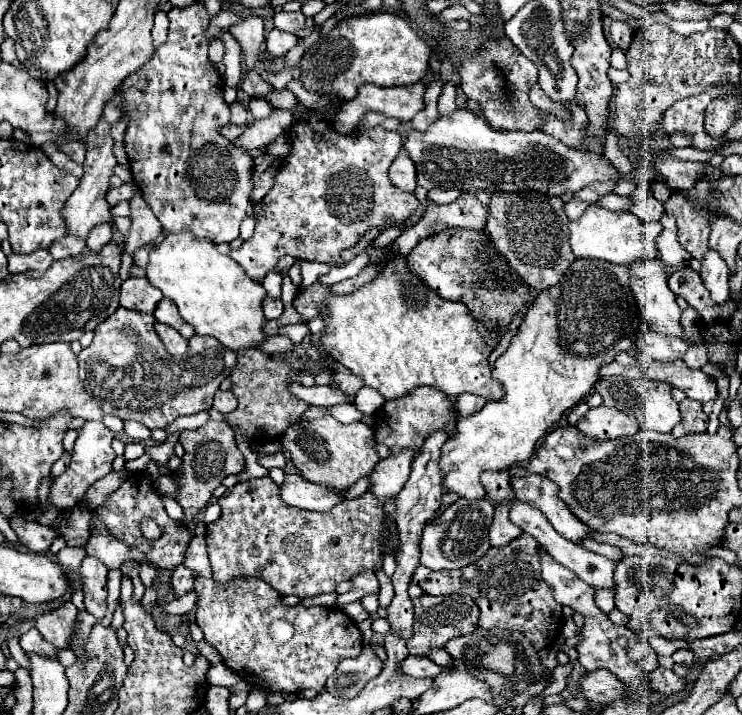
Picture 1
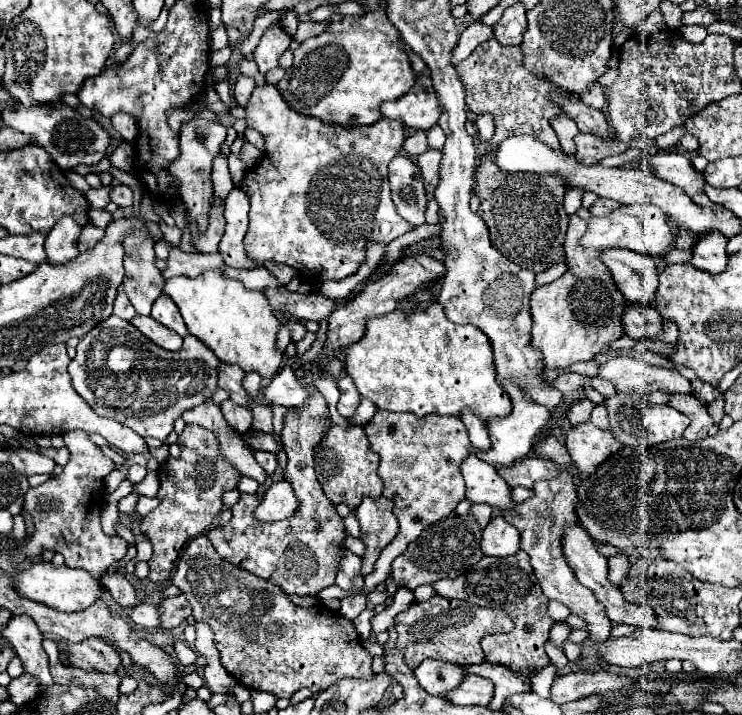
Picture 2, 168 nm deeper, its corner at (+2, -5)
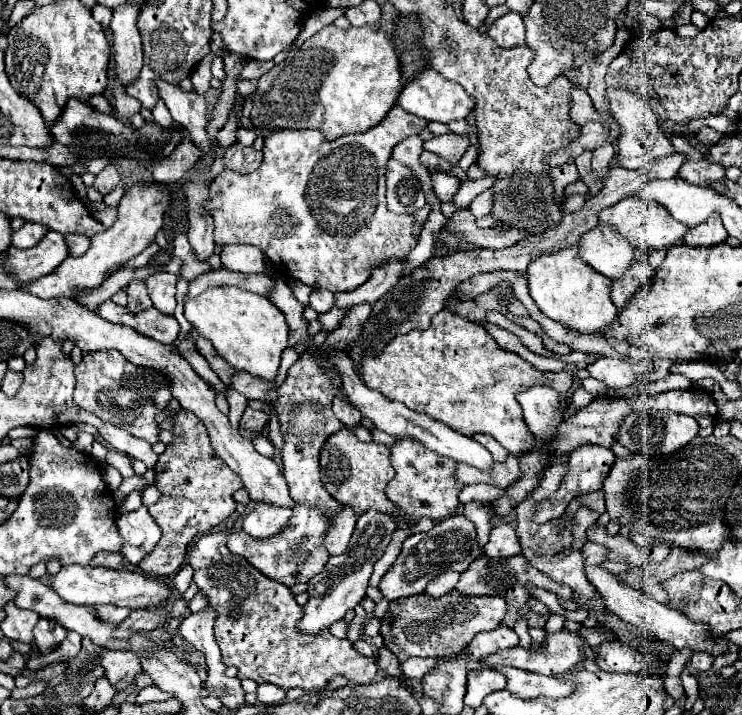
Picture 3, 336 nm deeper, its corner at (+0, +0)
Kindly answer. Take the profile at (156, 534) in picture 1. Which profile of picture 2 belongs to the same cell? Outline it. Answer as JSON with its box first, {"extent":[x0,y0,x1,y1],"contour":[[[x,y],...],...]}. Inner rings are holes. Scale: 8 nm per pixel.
{"extent":[141,425,241,583],"contour":[[[187,425],[185,431],[179,435],[179,447],[181,457],[169,459],[159,469],[159,507],[151,511],[141,523],[141,531],[149,537],[153,545],[153,557],[149,559],[149,579],[155,583],[165,581],[171,575],[173,563],[185,543],[213,525],[213,519],[223,507],[223,491],[235,489],[241,479],[241,473],[237,473],[237,469],[233,469],[231,463],[221,455],[215,433],[201,429],[199,425]],[[199,467],[203,467],[203,471]]]}

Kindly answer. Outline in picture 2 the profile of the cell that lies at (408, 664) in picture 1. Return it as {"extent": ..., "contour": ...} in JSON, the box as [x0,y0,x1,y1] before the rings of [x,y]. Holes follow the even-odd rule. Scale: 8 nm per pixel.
{"extent":[413,661,465,695],"contour":[[[423,661],[413,673],[417,683],[431,695],[445,695],[465,677],[461,665],[449,665],[447,661]]]}

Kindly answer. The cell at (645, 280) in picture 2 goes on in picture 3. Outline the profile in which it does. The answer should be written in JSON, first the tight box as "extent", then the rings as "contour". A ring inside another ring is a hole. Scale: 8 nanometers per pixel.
{"extent":[579,224,635,278],"contour":[[[597,224],[579,240],[579,256],[603,276],[619,278],[635,260],[635,248],[609,224]]]}

